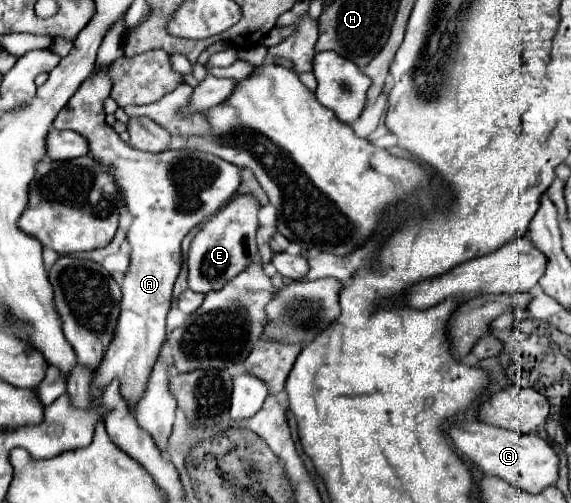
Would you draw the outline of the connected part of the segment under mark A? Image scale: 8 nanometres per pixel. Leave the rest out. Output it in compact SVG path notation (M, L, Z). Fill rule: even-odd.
M110 66L98 68L80 84L80 88L56 116L54 128L78 132L88 140L92 158L114 178L132 214L132 226L128 230L132 252L130 268L122 282L120 320L116 336L94 378L92 394L98 386L118 378L122 396L134 406L142 396L150 368L156 362L160 346L166 338L166 314L170 310L172 286L182 268L180 244L194 226L216 214L232 198L232 194L236 194L240 174L234 164L206 152L182 148L152 154L130 148L104 120L104 100L110 96L112 88L108 68Z

